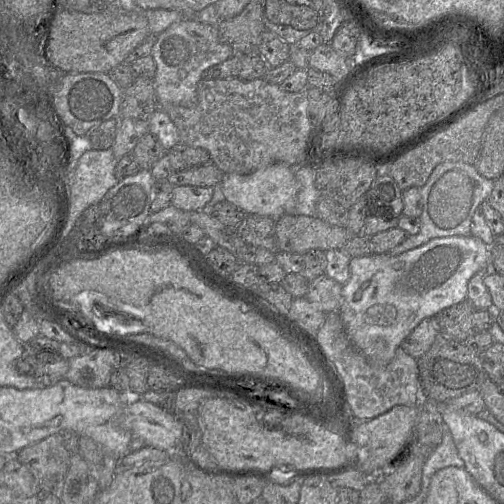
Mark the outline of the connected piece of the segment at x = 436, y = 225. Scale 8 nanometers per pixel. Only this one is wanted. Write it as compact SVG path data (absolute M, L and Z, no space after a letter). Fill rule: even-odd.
M443 162L432 171L428 181L420 188L422 213L420 231L394 247L390 255L399 255L420 247L431 239L451 236L470 236L472 217L476 209L488 198L494 187L494 180L481 176L473 165L465 162Z

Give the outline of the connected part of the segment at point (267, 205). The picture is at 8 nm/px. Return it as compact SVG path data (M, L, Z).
M274 163L250 174L225 173L220 188L225 201L235 205L246 215L278 218L286 213L292 213L298 193L298 181L294 168L283 163Z

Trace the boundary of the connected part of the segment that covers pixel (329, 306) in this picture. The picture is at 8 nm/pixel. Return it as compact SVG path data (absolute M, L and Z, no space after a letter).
M324 274L309 282L305 298L326 314L332 311L340 312L342 286Z

